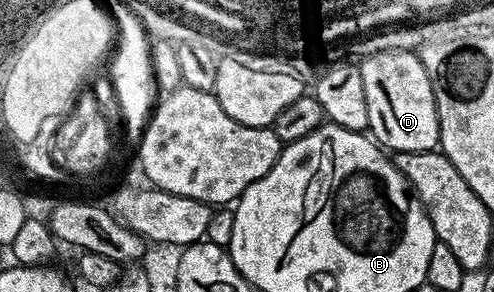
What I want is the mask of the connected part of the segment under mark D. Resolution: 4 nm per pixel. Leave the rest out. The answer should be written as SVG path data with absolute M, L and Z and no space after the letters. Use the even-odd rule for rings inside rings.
M384 50L381 54L370 55L365 62L361 61L359 68L362 72L362 88L366 91L371 137L392 152L413 154L419 150L436 150L440 140L438 112L430 76L420 62L419 53Z

